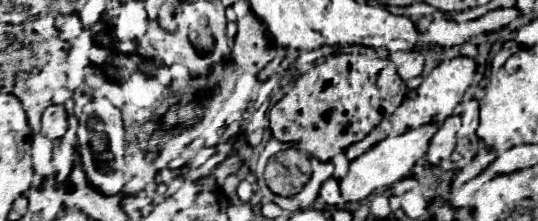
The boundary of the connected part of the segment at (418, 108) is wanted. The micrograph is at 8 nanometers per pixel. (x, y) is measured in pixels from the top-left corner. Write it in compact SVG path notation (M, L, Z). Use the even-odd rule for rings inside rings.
M456 56L456 58L450 58L450 60L444 60L442 64L438 64L430 74L428 78L424 80L424 84L410 92L404 102L396 108L396 112L392 116L388 116L386 120L382 120L368 136L364 136L362 140L354 142L348 150L346 150L346 158L348 160L354 160L358 158L360 154L364 154L370 146L374 146L376 142L388 138L388 136L396 136L396 134L402 134L404 130L412 130L412 128L420 128L422 124L436 124L440 126L446 118L452 116L454 108L462 102L462 94L466 92L466 88L470 86L470 80L472 80L472 72L474 72L476 64L472 58L466 58L466 56Z

